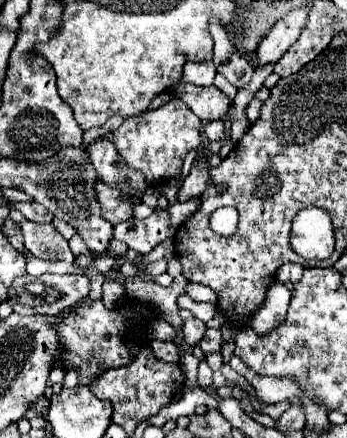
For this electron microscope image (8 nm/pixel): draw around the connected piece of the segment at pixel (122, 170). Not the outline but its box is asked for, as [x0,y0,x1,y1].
[88,137,146,193]

